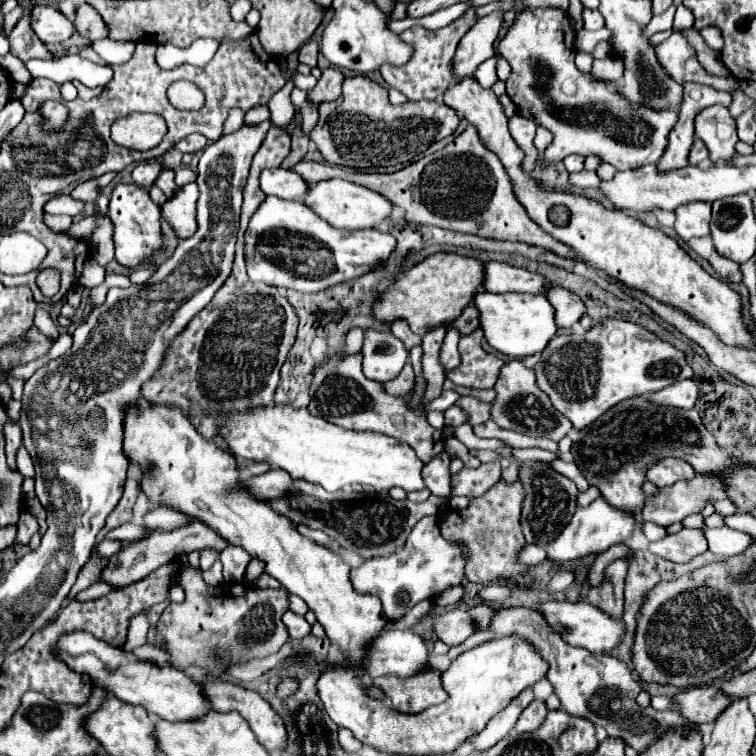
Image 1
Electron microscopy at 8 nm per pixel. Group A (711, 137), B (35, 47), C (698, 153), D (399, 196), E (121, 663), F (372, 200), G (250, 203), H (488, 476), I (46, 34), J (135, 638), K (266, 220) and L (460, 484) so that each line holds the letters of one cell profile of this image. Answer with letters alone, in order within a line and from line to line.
A
B
C
D
E
F
G
H L
I
J
K

